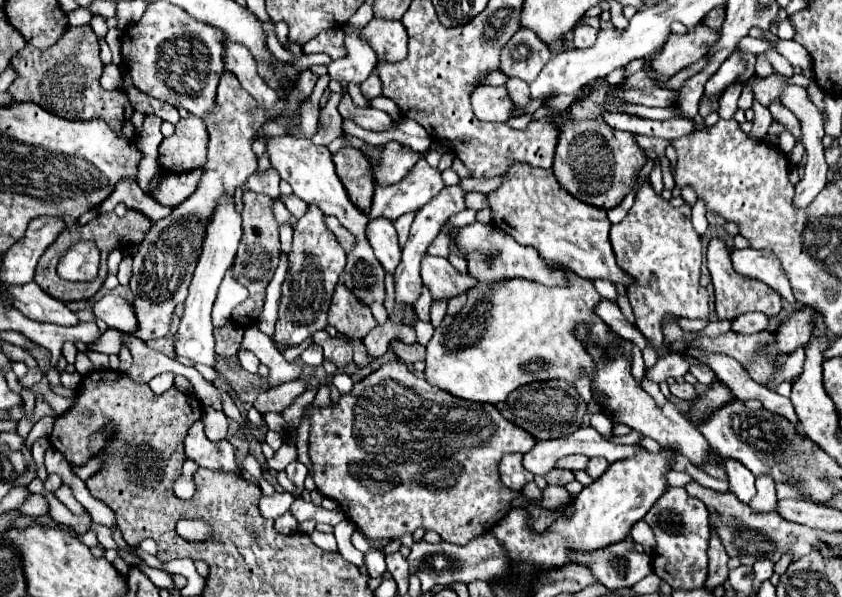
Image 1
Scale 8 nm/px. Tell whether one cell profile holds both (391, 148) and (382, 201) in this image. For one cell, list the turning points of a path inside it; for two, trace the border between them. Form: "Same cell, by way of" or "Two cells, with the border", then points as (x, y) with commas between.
Two cells, with the border (376, 183), (383, 186), (399, 183), (421, 159)

